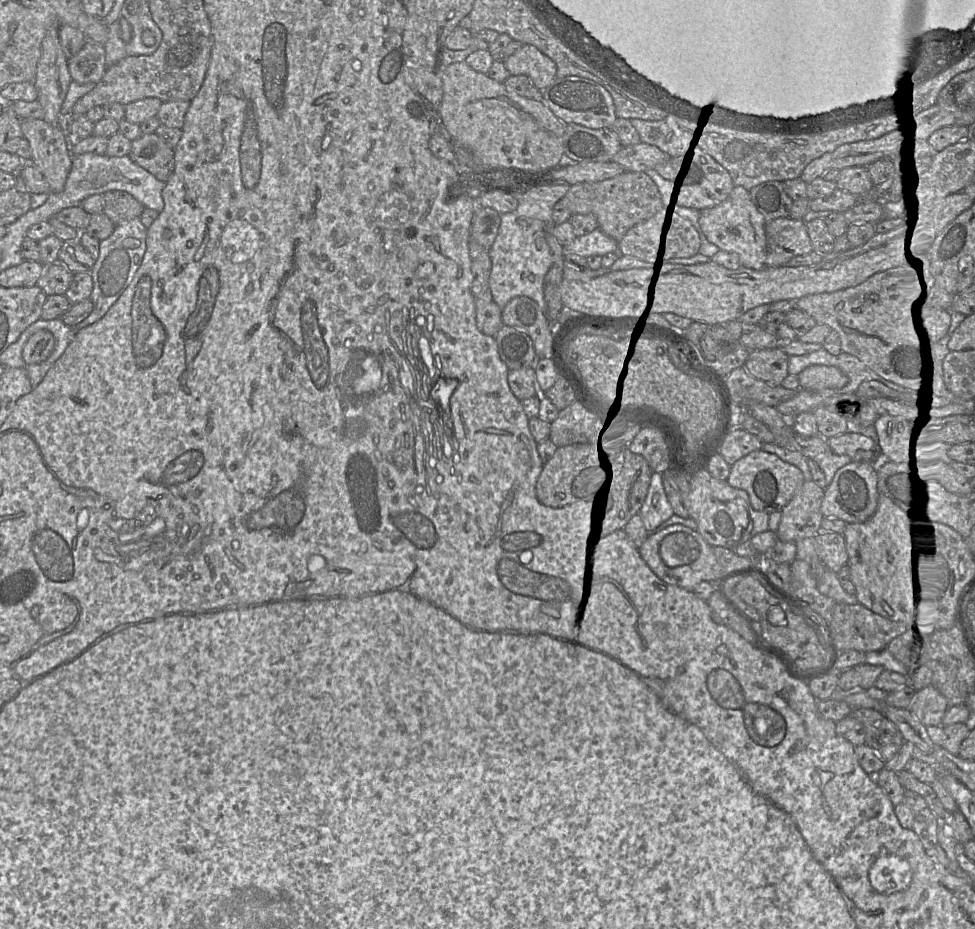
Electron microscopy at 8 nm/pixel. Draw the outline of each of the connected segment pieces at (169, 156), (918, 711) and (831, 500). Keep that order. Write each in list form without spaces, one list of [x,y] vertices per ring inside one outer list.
[[[155,132],[142,134],[133,140],[129,156],[132,161],[164,183],[174,171],[174,149]]]
[[[929,685],[916,691],[909,711],[927,728],[941,726],[948,708],[947,699],[933,685]]]
[[[851,461],[841,467],[824,490],[821,512],[824,517],[838,518],[846,523],[863,523],[875,513],[878,505],[877,465]]]

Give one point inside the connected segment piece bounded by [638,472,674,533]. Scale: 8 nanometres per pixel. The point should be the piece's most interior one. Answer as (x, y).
(656, 509)

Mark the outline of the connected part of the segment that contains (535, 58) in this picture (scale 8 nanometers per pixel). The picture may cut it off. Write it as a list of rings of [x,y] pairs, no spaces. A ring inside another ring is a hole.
[[[523,44],[503,63],[510,75],[528,77],[540,91],[547,88],[556,78],[556,64],[532,45]]]

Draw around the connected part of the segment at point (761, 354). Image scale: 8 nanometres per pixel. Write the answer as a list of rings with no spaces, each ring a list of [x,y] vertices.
[[[782,348],[752,351],[743,367],[751,376],[771,386],[781,386],[789,375],[788,356]]]

